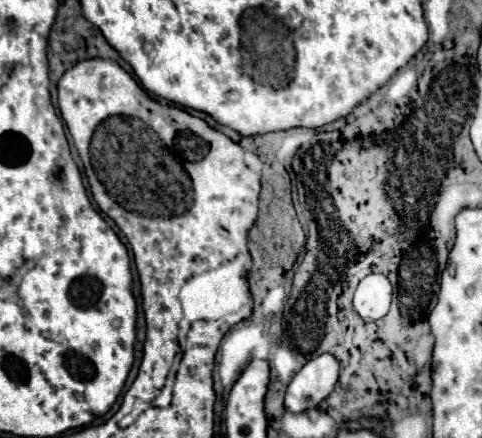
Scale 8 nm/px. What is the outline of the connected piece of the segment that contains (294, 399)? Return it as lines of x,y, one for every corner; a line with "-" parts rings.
320,355
308,361
286,389
284,407
290,413
302,413
324,401
338,381
338,361
332,355

